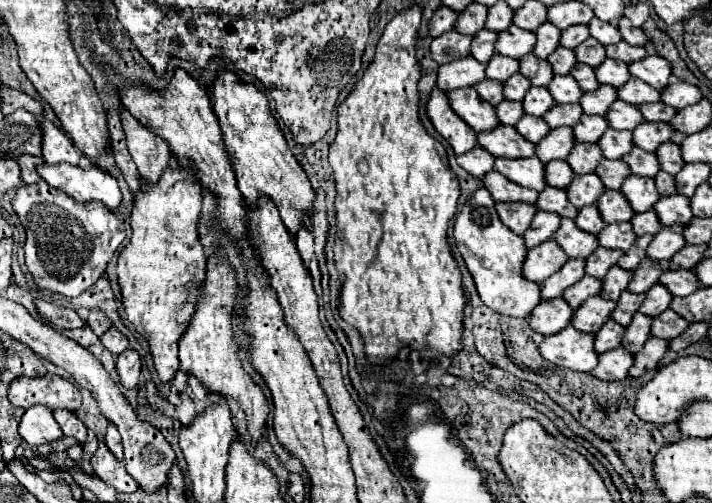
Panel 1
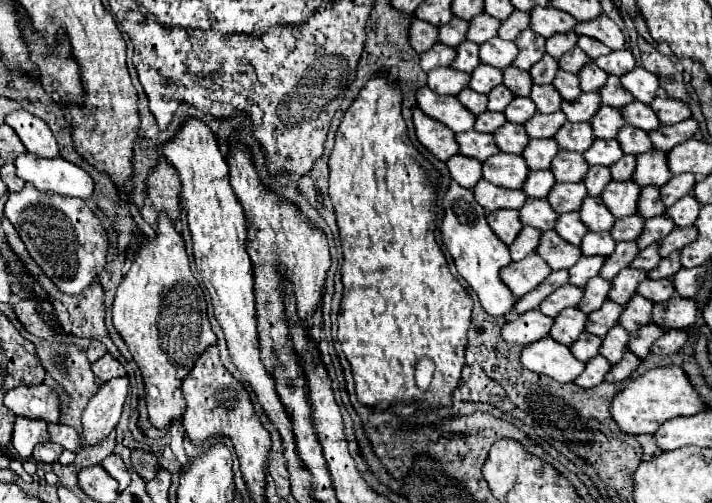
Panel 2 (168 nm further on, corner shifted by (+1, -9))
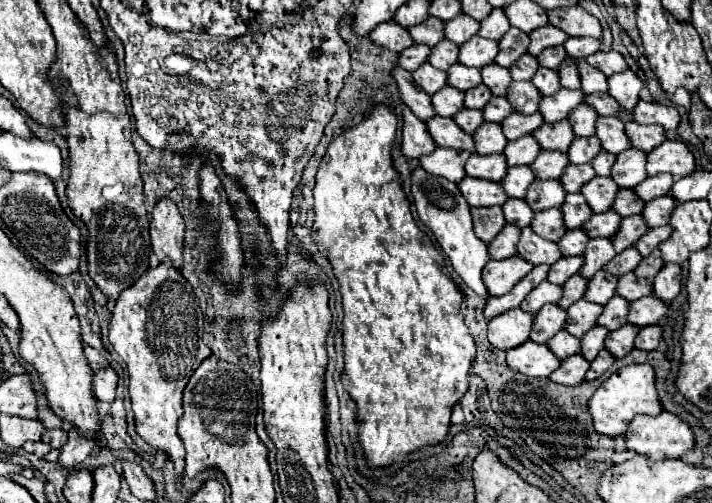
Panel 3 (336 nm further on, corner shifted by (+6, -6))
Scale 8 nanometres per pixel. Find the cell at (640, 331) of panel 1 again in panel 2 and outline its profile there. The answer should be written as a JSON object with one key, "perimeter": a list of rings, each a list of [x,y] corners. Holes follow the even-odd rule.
{"perimeter":[[[617,325],[617,327],[613,327],[613,329],[607,333],[607,337],[603,339],[603,345],[601,345],[601,351],[599,351],[599,353],[601,353],[611,365],[615,365],[615,363],[621,361],[623,353],[627,351],[627,341],[629,341],[629,333]]]}

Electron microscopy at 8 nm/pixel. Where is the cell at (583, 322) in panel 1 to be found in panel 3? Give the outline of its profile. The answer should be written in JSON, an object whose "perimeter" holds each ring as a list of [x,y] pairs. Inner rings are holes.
{"perimeter":[[[544,304],[536,314],[532,322],[532,332],[530,338],[532,342],[544,344],[548,338],[552,338],[558,330],[564,328],[566,322],[566,312],[558,308],[556,304]]]}

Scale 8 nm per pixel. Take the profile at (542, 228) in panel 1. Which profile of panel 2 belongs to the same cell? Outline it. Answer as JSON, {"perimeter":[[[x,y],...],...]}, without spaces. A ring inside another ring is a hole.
{"perimeter":[[[523,227],[513,245],[509,245],[513,261],[521,261],[537,249],[537,239],[541,239],[541,231],[537,227]]]}

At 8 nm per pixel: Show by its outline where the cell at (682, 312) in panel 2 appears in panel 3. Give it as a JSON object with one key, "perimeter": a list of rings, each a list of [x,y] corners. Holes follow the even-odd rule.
{"perimeter":[[[646,296],[636,302],[630,302],[628,324],[634,324],[638,328],[650,326],[650,324],[656,324],[660,318],[664,318],[666,312],[668,312],[666,302],[658,300],[656,296]]]}

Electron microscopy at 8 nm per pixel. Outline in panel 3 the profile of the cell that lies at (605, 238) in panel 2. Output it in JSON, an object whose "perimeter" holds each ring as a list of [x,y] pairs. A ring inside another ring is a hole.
{"perimeter":[[[574,228],[574,230],[566,230],[566,234],[560,238],[558,248],[562,252],[562,256],[580,256],[588,244],[588,234],[582,228]]]}

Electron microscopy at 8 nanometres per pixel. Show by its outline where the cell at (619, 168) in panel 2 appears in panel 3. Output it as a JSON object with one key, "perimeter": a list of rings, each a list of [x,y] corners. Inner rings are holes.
{"perimeter":[[[598,152],[592,160],[592,168],[596,170],[598,176],[610,176],[610,168],[612,164],[616,162],[616,156],[614,154],[608,154],[608,152]]]}

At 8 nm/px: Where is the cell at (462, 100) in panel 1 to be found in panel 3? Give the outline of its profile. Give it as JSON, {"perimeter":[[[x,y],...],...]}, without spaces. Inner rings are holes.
{"perimeter":[[[394,68],[394,70],[392,70],[392,78],[394,78],[396,84],[398,84],[400,100],[402,100],[420,120],[428,120],[428,118],[432,118],[432,116],[436,114],[434,108],[432,108],[430,96],[414,84],[414,80],[412,80],[412,76],[410,76],[408,70],[404,70],[404,68]]]}

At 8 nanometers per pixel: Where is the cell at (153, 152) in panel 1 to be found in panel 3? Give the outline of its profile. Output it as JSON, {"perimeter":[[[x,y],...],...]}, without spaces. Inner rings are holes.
{"perimeter":[[[160,200],[150,220],[152,250],[160,262],[170,260],[176,270],[182,266],[184,220],[172,200]]]}

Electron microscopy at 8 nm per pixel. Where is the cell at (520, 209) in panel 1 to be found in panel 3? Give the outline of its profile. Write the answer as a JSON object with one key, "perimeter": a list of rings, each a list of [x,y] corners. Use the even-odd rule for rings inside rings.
{"perimeter":[[[470,208],[472,222],[474,222],[474,234],[482,242],[492,242],[496,232],[500,232],[506,224],[502,216],[502,208]]]}

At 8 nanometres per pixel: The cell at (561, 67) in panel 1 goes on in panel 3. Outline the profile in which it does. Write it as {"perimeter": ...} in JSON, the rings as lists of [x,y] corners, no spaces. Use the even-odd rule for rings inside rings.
{"perimeter":[[[524,54],[516,64],[510,66],[510,76],[514,80],[530,80],[534,76],[536,68],[538,68],[536,58],[530,56],[530,54]]]}

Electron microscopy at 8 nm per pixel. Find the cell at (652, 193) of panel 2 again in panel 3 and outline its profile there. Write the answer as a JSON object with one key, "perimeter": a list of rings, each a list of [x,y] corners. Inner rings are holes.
{"perimeter":[[[622,188],[618,194],[616,194],[616,200],[612,204],[612,210],[614,212],[620,212],[622,218],[626,216],[634,216],[634,214],[640,214],[644,210],[644,202],[628,188]]]}

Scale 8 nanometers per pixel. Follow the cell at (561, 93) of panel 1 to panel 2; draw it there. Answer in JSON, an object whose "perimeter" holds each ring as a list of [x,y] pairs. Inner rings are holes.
{"perimeter":[[[535,85],[531,91],[531,99],[537,105],[539,113],[553,113],[559,111],[559,103],[563,101],[561,95],[557,95],[557,89],[553,85]]]}

